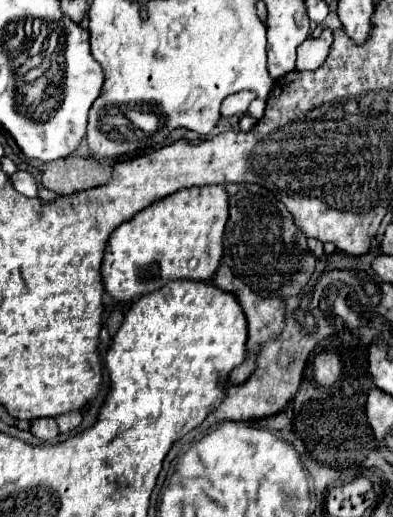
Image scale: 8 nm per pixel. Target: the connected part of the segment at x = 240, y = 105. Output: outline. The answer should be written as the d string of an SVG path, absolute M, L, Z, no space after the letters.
M237 92L235 96L229 96L223 104L221 104L221 114L225 118L233 118L233 116L243 116L247 114L247 108L251 104L251 100L255 100L257 94L255 92Z

